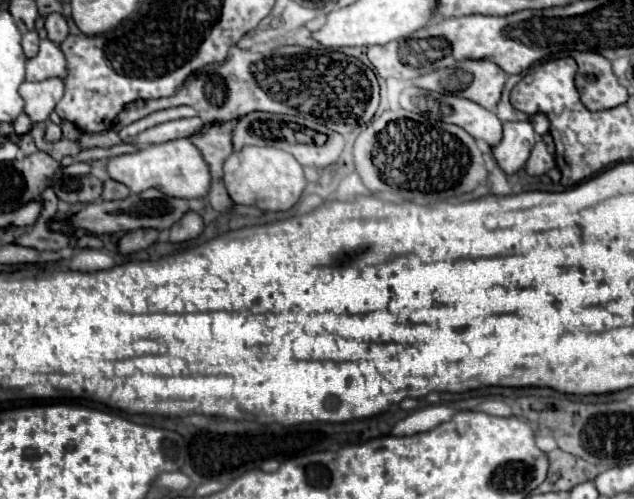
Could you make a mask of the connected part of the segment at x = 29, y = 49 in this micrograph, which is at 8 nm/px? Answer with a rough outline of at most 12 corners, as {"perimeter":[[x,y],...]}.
{"perimeter":[[26,31],[22,35],[22,49],[26,57],[38,51],[38,33]]}

